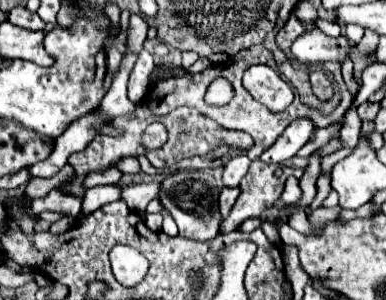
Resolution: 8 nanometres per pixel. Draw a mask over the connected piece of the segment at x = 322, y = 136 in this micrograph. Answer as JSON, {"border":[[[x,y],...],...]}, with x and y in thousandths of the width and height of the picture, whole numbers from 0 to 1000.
{"border":[[[894,387],[878,410],[868,410],[868,417],[858,417],[850,427],[821,433],[819,443],[811,450],[808,463],[769,507],[767,520],[801,523],[816,500],[847,480],[858,457],[873,437],[883,433],[891,397]]]}

